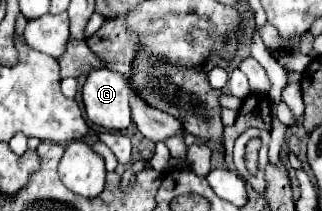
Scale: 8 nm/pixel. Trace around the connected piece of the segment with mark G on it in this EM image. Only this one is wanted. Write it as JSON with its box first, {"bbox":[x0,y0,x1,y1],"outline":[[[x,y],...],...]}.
{"bbox":[83,68,131,130],"outline":[[[109,68],[93,70],[83,86],[87,118],[107,130],[125,130],[131,124],[129,94],[123,74]]]}

